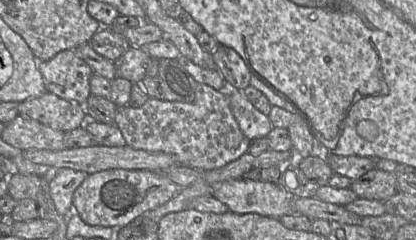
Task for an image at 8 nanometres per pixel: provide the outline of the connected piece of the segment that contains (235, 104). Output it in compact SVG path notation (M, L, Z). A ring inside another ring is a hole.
M226 90L230 99L230 108L240 130L249 140L263 138L273 129L265 114L257 110L242 94L241 90Z

